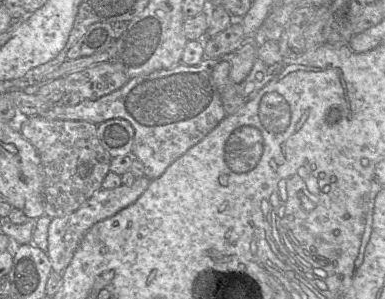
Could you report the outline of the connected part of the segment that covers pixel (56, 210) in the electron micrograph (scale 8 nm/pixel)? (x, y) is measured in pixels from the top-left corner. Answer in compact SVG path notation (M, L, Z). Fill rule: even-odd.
M28 116L20 133L34 146L41 160L46 216L56 218L71 214L102 189L102 182L110 172L112 157L97 137L97 125L81 120L47 120Z

